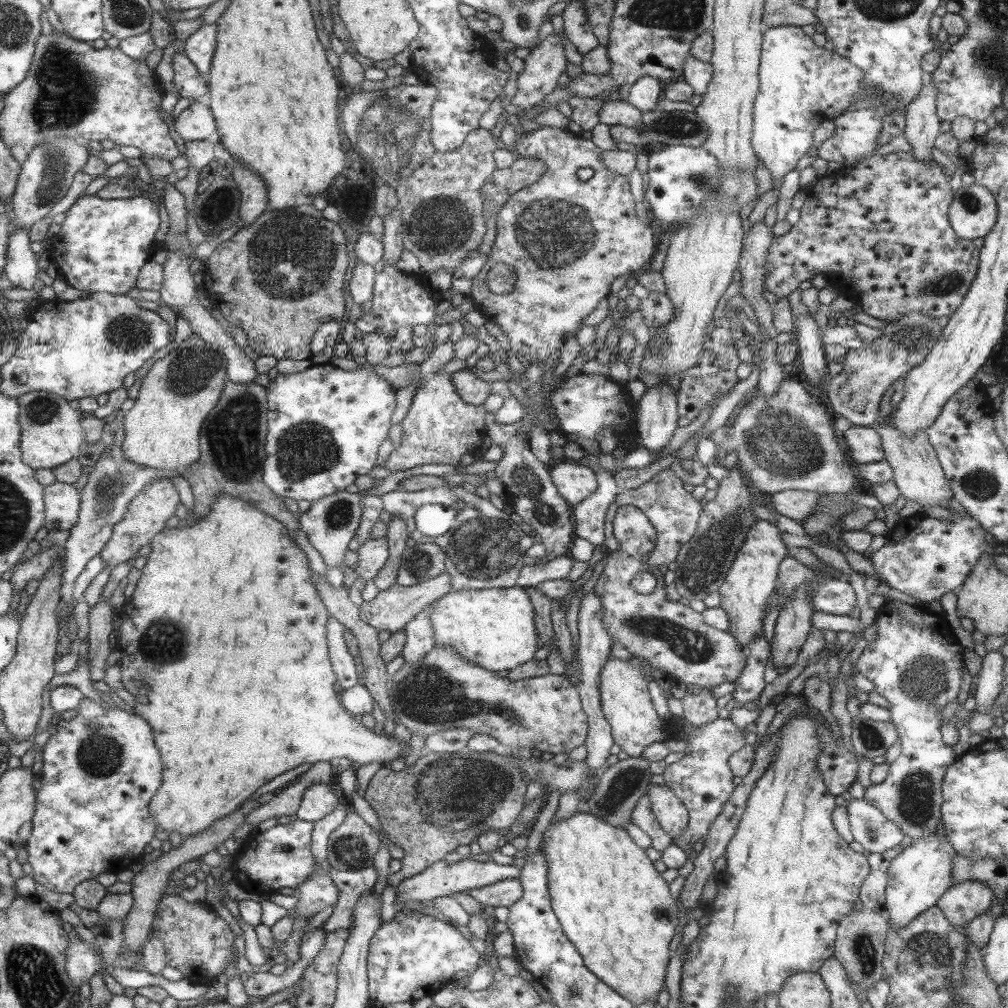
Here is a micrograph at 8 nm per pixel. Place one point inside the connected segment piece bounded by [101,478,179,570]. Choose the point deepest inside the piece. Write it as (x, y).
(155, 503)

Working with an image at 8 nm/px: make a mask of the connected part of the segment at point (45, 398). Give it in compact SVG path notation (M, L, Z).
M47 391L28 392L18 399L21 405L19 420L25 464L36 470L54 469L77 459L81 454L81 444L86 442L86 432L83 430L83 414L69 404L70 400Z

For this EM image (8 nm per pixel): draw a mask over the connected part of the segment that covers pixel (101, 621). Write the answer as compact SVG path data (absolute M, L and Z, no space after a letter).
M101 599L89 610L88 661L90 678L93 681L105 680L109 668L109 636L113 632L113 605Z

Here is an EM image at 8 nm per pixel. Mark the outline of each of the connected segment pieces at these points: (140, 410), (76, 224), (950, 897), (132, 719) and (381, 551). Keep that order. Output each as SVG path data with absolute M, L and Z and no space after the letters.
M191 334L167 356L151 365L141 379L140 389L134 398L133 405L129 411L124 413L123 451L131 463L151 469L182 472L187 465L197 461L200 455L199 429L201 429L201 423L217 402L219 394L223 390L223 384L230 381L226 374L227 362L224 355L225 352L220 352L201 337Z
M81 195L73 206L65 212L65 220L61 224L59 244L51 245L51 259L57 266L61 277L66 283L86 291L90 295L95 292L109 292L115 296L123 296L135 287L139 268L145 264L153 249L155 230L159 228L159 214L150 199L143 195L131 196L126 199L103 199L95 195Z
M983 882L953 884L937 899L936 906L954 927L967 924L977 914L985 912L993 899L993 890Z
M83 698L81 705L77 708L77 712L70 716L56 717L53 725L57 732L50 736L46 745L43 747L43 768L42 786L37 790L37 810L32 821L32 834L27 840L28 863L34 870L34 876L41 885L53 892L73 895L77 885L85 882L85 880L96 879L103 872L117 874L121 870L129 868L133 863L141 861L143 848L149 844L149 840L155 834L155 824L149 816L149 803L151 796L155 794L155 790L161 784L161 760L159 760L159 752L153 746L151 740L151 728L144 718L136 716L135 713L129 714L119 707L109 706L105 703L104 706L97 704L91 698Z
M386 537L365 540L356 553L357 562L351 570L365 581L373 580L388 557Z

